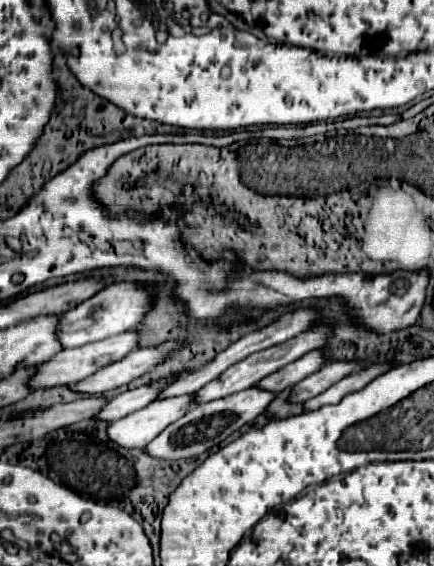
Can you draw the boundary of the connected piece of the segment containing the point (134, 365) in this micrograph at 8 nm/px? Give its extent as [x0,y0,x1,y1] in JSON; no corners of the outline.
[70,343,178,395]

